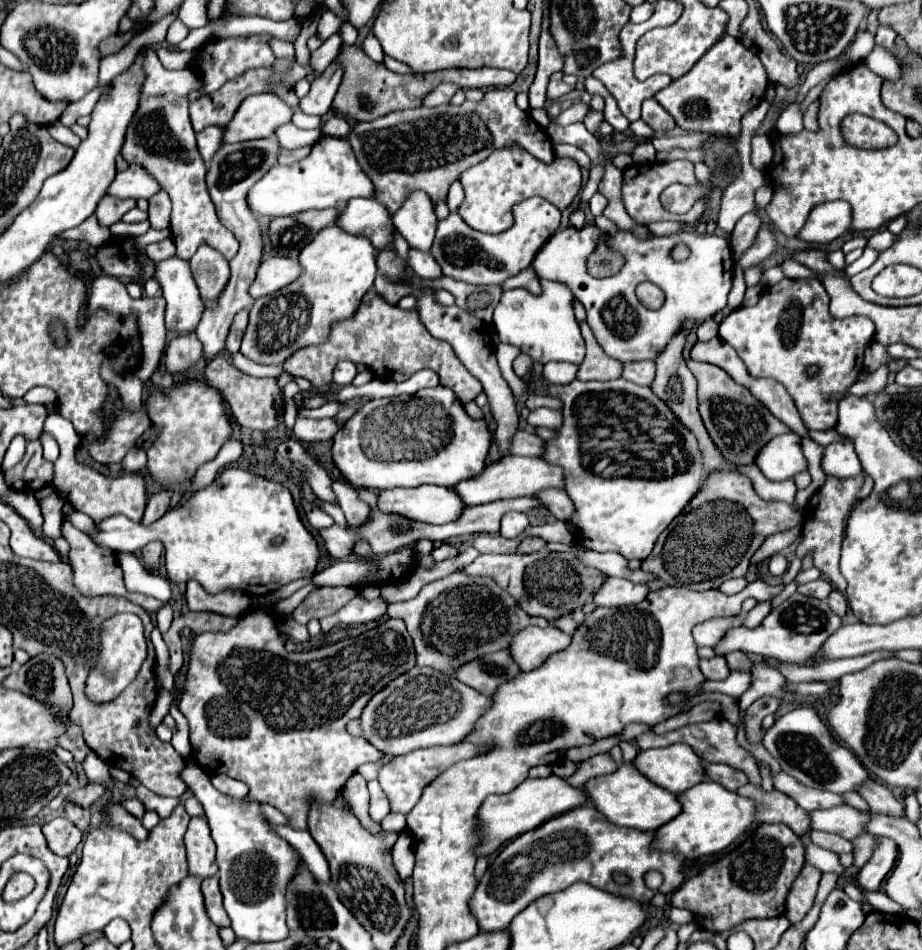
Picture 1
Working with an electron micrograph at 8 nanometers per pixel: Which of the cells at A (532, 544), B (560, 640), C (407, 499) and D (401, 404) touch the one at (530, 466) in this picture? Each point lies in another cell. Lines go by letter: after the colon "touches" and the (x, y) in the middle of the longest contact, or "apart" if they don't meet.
A: apart
B: apart
C: touches (458, 496)
D: touches (469, 477)

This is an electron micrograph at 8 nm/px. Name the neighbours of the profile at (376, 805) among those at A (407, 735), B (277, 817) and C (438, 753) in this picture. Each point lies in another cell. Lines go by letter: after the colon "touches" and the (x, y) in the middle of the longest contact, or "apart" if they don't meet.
A: apart
B: apart
C: touches (384, 793)

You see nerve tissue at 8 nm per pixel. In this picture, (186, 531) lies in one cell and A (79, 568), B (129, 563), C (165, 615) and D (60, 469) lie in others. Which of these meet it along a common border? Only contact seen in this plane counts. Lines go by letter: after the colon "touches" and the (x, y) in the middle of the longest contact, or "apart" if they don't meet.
A: touches (101, 544)
B: touches (126, 550)
C: apart
D: touches (119, 514)

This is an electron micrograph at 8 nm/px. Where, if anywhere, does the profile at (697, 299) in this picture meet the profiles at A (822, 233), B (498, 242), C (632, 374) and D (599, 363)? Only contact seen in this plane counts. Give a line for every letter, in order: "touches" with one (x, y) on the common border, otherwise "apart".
A: apart
B: touches (542, 246)
C: touches (638, 360)
D: touches (599, 344)

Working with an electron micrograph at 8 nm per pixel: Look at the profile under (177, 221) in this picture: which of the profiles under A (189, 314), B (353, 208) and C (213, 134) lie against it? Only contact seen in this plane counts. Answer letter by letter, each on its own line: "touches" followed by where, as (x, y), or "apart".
A: touches (181, 258)
B: apart
C: touches (198, 150)

